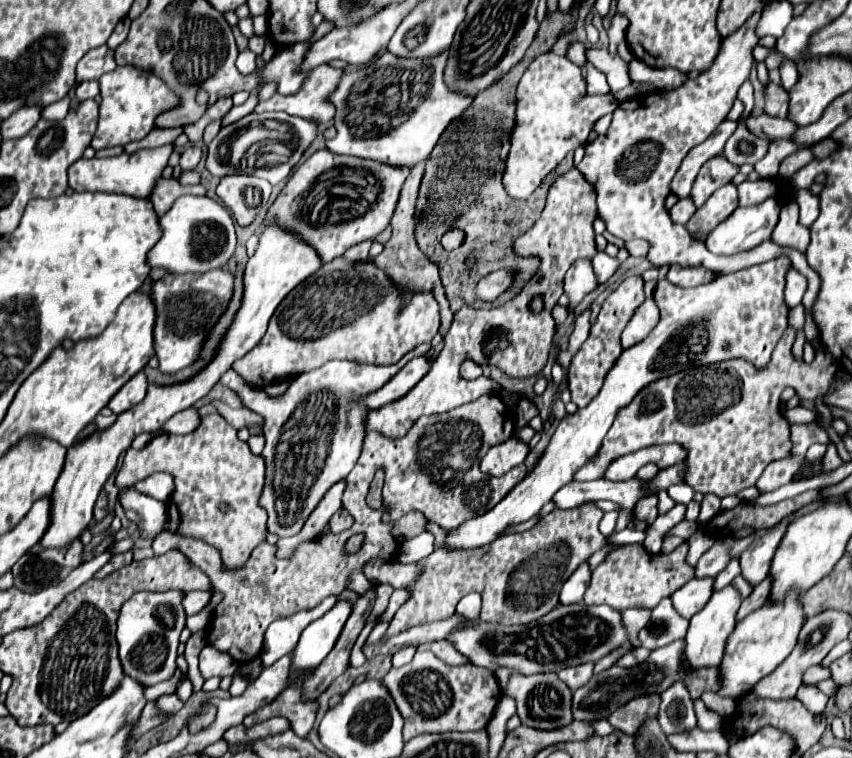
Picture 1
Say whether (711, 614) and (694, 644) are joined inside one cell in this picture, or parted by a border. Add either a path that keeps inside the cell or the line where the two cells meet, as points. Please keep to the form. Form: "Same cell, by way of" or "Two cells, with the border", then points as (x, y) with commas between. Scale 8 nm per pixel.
Same cell, by way of (703, 628)

